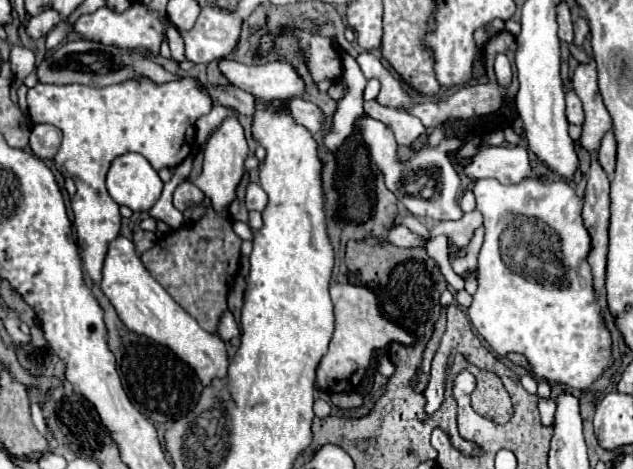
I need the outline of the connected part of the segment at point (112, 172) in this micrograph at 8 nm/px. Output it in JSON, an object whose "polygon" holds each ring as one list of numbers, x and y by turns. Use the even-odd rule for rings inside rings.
{"polygon":[[127,153,113,161,107,173,107,191,117,205,143,213,161,197,163,181,145,157]]}

